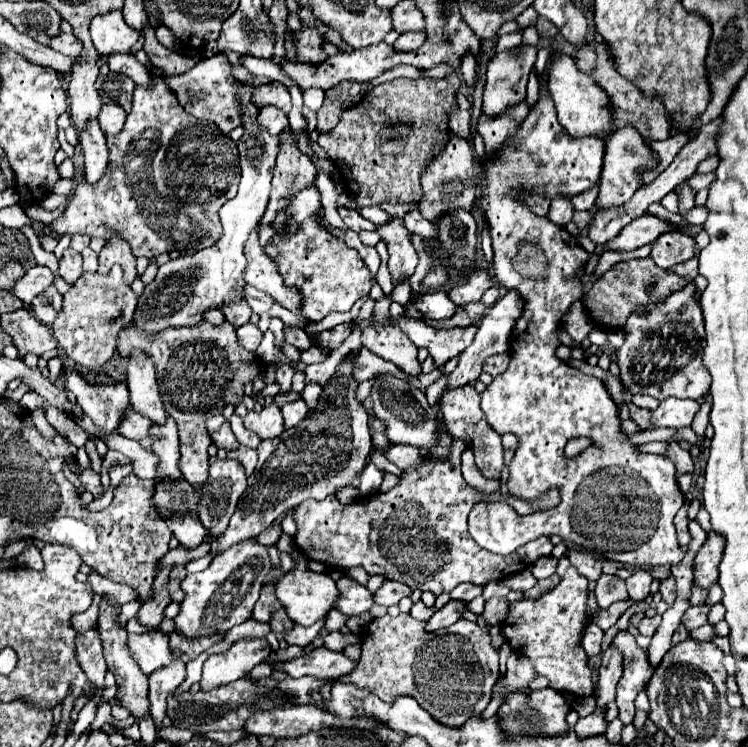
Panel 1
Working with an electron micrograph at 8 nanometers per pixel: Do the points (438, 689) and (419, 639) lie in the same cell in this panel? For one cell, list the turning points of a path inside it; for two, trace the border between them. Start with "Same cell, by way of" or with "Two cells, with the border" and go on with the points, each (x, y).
Same cell, by way of (423, 666)

